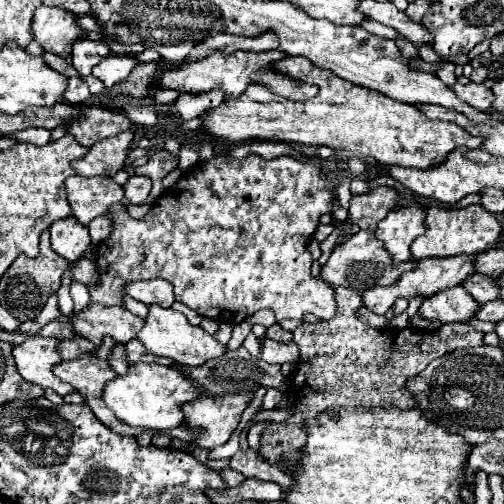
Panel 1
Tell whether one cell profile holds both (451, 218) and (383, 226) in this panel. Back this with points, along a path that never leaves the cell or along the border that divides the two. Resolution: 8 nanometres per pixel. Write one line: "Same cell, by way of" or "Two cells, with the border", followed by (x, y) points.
Two cells, with the border (413, 260), (413, 255), (411, 252), (412, 243), (414, 243), (414, 241), (418, 237), (421, 237), (427, 231), (427, 227), (425, 226), (425, 206)

